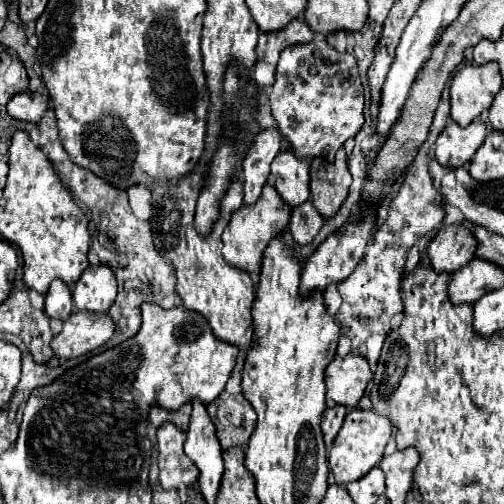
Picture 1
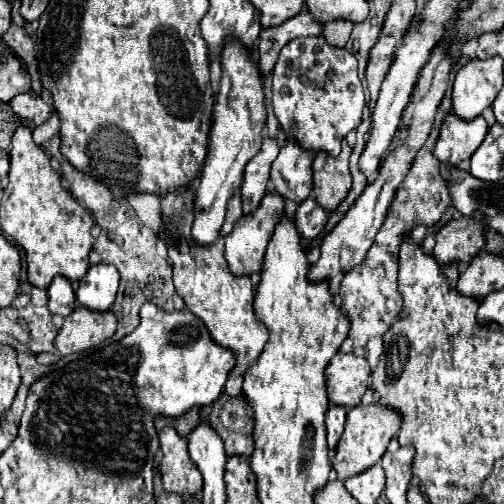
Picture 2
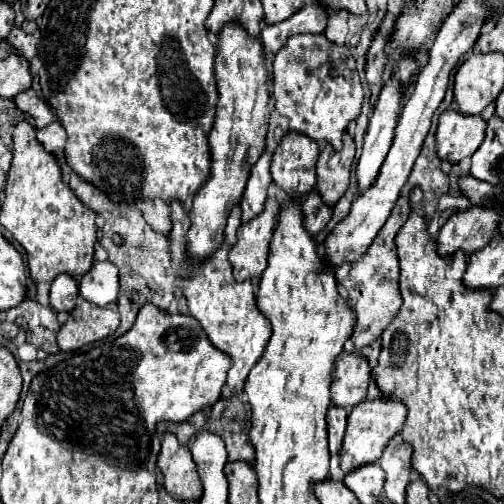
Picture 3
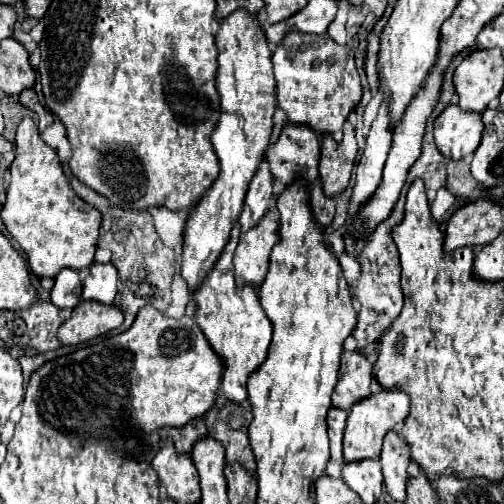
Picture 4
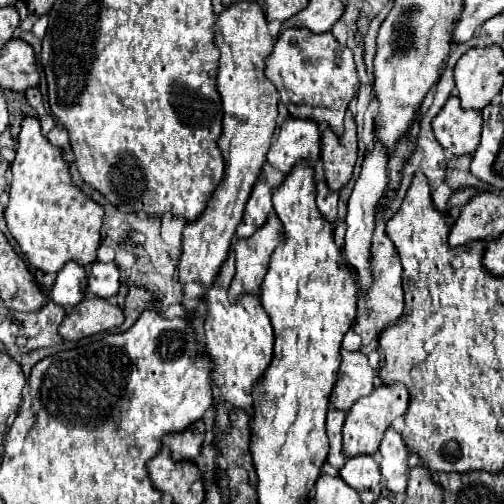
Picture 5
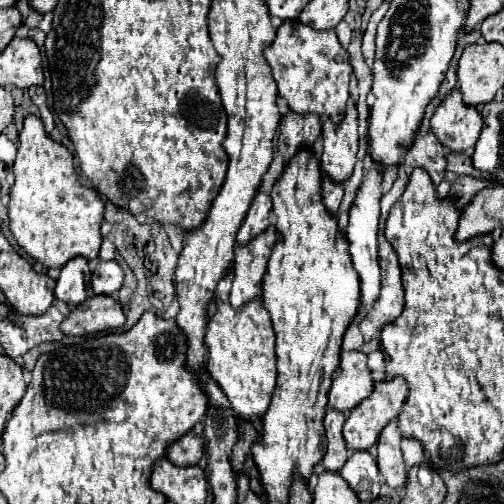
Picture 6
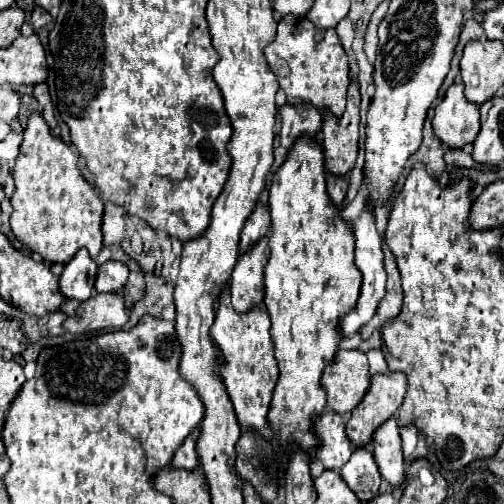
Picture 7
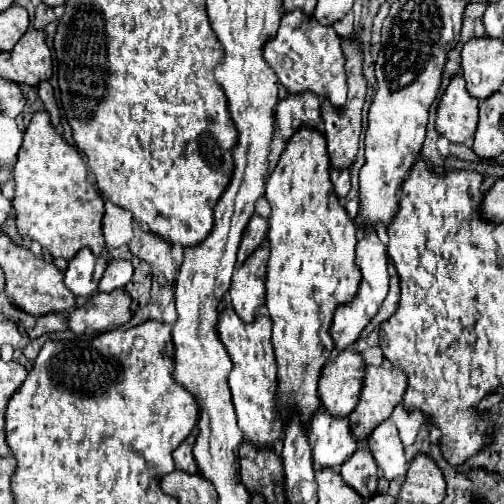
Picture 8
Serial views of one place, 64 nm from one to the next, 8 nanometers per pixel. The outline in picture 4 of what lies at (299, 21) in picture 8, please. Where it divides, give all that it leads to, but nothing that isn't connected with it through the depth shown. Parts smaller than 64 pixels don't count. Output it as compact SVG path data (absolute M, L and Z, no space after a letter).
M290 32L284 38L284 44L272 56L274 76L276 76L276 104L288 116L292 124L304 124L312 128L316 134L330 134L336 142L342 140L342 126L348 114L360 104L362 100L362 86L360 76L354 66L354 52L348 46L336 44L328 34L322 36L308 36Z

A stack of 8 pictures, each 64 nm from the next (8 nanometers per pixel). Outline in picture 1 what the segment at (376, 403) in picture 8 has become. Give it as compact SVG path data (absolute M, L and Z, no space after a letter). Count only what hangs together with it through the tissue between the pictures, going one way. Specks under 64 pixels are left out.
M354 408L352 412L348 412L328 454L328 466L336 478L336 484L348 484L368 474L382 460L384 446L388 444L390 436L392 436L392 424L388 424L388 418L378 416L372 410L366 412L360 408Z

